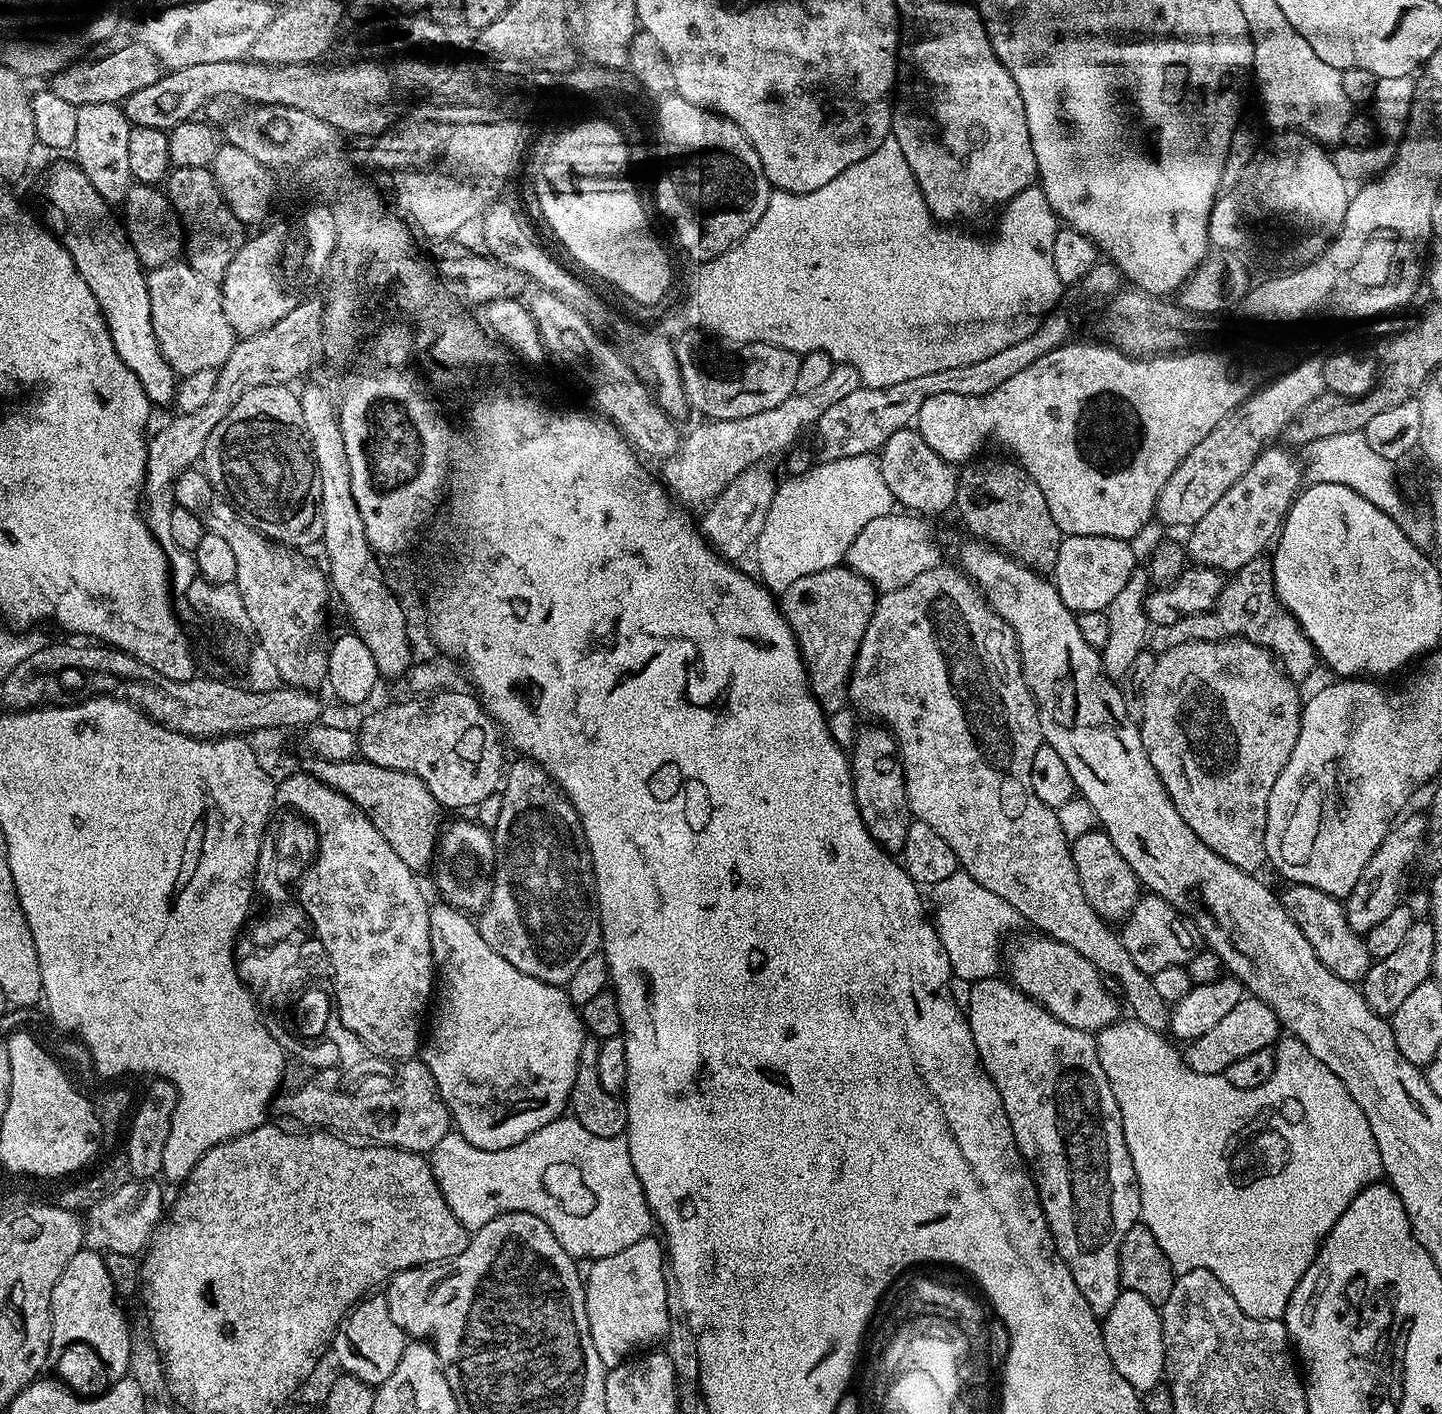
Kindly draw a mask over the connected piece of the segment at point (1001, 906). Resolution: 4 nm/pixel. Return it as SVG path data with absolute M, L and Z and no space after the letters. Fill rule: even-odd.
M962 870L950 874L950 878L943 882L931 885L930 892L931 907L932 904L936 907L934 927L946 950L953 977L957 981L971 982L997 975L1002 968L1002 948L999 944L1005 943L1004 935L1007 932L1014 931L1022 924L1018 910L1014 910L1010 902L1002 902L998 894L990 894L990 890L978 886L978 882Z

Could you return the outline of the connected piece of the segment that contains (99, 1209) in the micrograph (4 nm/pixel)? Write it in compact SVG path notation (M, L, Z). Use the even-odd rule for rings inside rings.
M129 1179L128 1183L118 1186L114 1194L102 1198L93 1208L87 1209L84 1220L84 1242L91 1251L107 1254L126 1254L136 1256L148 1247L156 1225L166 1212L166 1200L160 1193L155 1179L139 1181Z

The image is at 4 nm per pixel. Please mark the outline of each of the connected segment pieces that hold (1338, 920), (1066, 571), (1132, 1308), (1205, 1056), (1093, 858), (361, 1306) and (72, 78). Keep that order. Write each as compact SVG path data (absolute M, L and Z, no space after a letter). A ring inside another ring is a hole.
M1289 883L1287 887L1285 892L1279 893L1282 906L1288 911L1290 918L1294 918L1298 930L1306 934L1306 942L1314 946L1314 954L1318 954L1322 966L1326 966L1330 974L1338 974L1338 978L1359 985L1374 961L1370 950L1364 945L1364 936L1355 932L1346 922L1343 903L1314 886Z
M1064 536L1060 541L1058 562L1054 569L1054 583L1062 602L1071 612L1102 612L1114 597L1130 582L1130 574L1137 571L1133 545L1118 538L1101 536Z
M1121 1290L1114 1306L1110 1306L1110 1314L1102 1317L1102 1327L1106 1354L1110 1354L1114 1370L1118 1370L1118 1374L1122 1374L1122 1378L1126 1378L1136 1392L1143 1394L1162 1383L1165 1379L1164 1335L1157 1305L1142 1298L1142 1294Z
M1245 998L1238 1002L1238 1006L1234 1006L1234 1010L1230 1010L1230 1014L1226 1014L1226 1018L1222 1018L1222 1022L1218 1022L1218 1026L1206 1030L1206 1034L1196 1040L1187 1041L1182 1052L1184 1063L1190 1070L1200 1074L1218 1075L1226 1071L1230 1062L1238 1062L1238 1058L1246 1054L1254 1054L1254 1050L1272 1048L1281 1032L1280 1019L1276 1017L1274 1010L1270 1010L1270 1006L1266 1006L1266 1002Z
M1103 830L1080 835L1072 844L1072 861L1076 864L1082 890L1101 919L1120 922L1131 914L1140 897L1140 883L1129 864L1118 854L1118 850L1114 850L1112 841Z
M369 1294L345 1316L330 1348L333 1353L336 1351L336 1360L347 1375L378 1386L386 1382L386 1378L394 1374L398 1362L402 1362L405 1343L406 1333L400 1329L398 1322L394 1322L394 1318L390 1318L387 1295Z
M123 34L93 43L83 53L84 60L76 58L51 77L50 87L54 94L60 95L65 102L74 105L106 102L120 104L130 94L150 86L162 75L160 63L150 54L150 50L139 39Z

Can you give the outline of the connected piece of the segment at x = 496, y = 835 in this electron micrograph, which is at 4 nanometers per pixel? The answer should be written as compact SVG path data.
M516 760L507 767L502 784L502 812L496 827L491 829L496 863L492 869L492 893L479 913L478 927L486 946L502 954L514 970L522 970L522 974L530 974L530 978L538 978L547 984L564 986L574 970L578 970L578 965L601 947L592 859L580 819L568 795L536 761Z

